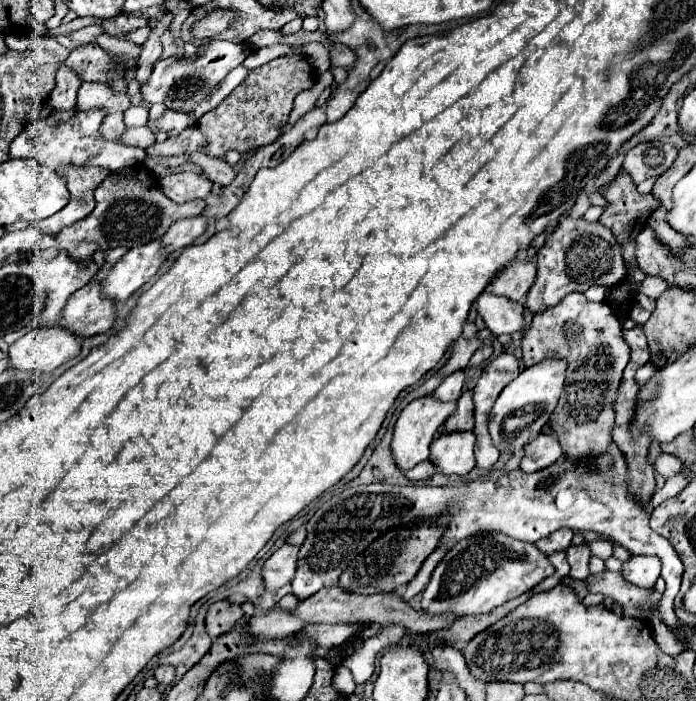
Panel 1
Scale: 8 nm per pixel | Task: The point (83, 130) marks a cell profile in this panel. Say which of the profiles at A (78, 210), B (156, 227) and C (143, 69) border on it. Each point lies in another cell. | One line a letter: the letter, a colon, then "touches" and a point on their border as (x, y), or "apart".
A: touches (85, 166)
B: touches (126, 167)
C: apart

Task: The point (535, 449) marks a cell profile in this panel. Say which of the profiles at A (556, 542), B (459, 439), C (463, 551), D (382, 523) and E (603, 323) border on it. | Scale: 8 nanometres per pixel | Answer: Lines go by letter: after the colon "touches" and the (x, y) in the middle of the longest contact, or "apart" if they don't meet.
A: apart
B: apart
C: apart
D: touches (541, 468)
E: touches (558, 440)

